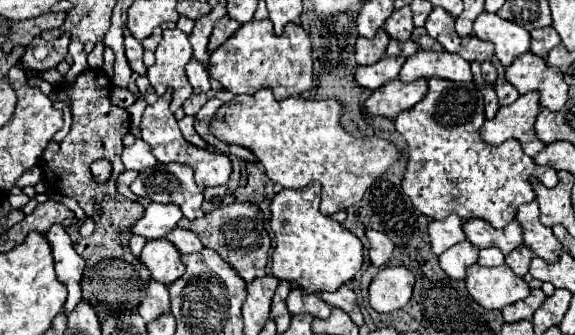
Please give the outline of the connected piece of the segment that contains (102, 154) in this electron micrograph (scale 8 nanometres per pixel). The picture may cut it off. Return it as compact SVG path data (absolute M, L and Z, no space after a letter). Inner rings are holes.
M88 68L76 78L72 92L68 92L72 100L72 128L62 142L48 144L40 160L46 184L52 190L56 186L64 196L74 198L86 216L94 218L96 222L94 234L86 240L80 240L78 224L72 224L66 230L72 238L74 250L86 260L80 280L82 298L94 308L98 318L106 318L108 314L118 316L122 312L136 312L142 298L146 296L146 284L150 282L148 266L140 260L140 256L134 256L128 246L128 238L132 236L130 228L144 216L144 206L128 200L116 190L116 176L124 170L120 154L124 150L122 138L130 132L130 114L110 102L112 84L104 74L104 70ZM94 160L108 160L112 164L112 176L108 182L100 184L94 180L90 170Z

